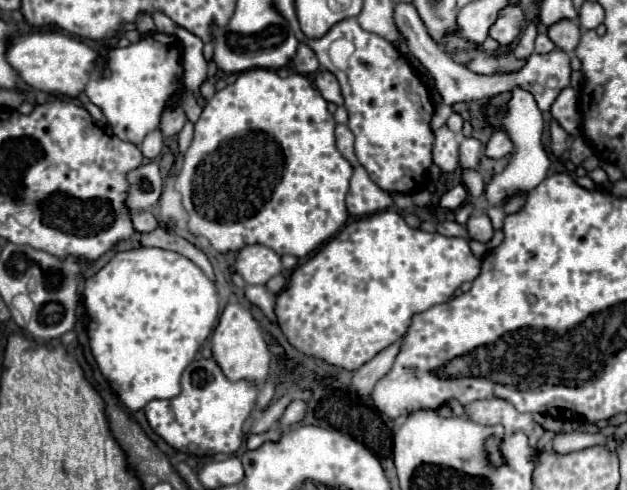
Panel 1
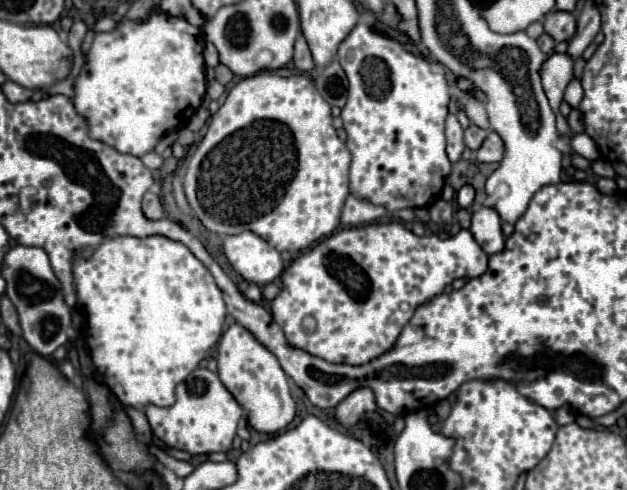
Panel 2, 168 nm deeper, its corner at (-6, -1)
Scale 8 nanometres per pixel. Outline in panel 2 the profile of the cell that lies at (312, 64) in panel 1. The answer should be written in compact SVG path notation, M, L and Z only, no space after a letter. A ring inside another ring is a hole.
M299 35L297 41L295 41L293 63L295 63L295 67L297 67L299 71L311 71L311 69L315 67L313 59L311 59L311 51L309 51L309 47L307 47L307 43L305 43L305 39L303 39L303 35Z

